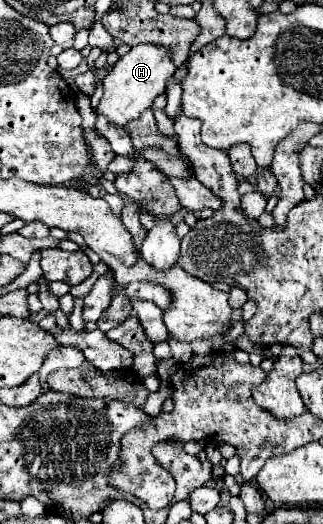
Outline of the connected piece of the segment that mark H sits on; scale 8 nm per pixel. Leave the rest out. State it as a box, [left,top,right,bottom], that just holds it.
[97,44,177,126]

